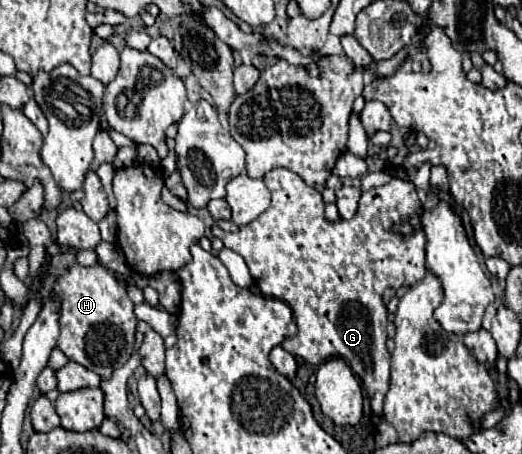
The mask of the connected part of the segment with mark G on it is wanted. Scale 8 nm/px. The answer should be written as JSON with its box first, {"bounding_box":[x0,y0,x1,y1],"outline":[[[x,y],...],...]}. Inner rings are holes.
{"bounding_box":[212,169,426,417],"outline":[[[272,169],[268,171],[268,175],[264,175],[264,183],[272,193],[270,207],[252,223],[240,227],[236,233],[226,233],[214,225],[212,237],[222,239],[224,247],[244,257],[252,279],[256,279],[256,287],[264,297],[276,297],[292,307],[298,333],[292,339],[284,339],[282,349],[296,357],[302,357],[310,365],[320,365],[334,357],[350,361],[352,371],[362,379],[362,385],[368,393],[372,413],[382,417],[382,403],[390,383],[390,353],[386,349],[386,307],[382,303],[382,293],[388,287],[398,289],[414,285],[426,275],[424,235],[418,231],[412,237],[402,237],[390,231],[390,227],[402,219],[408,219],[412,225],[418,223],[416,219],[420,213],[420,201],[416,195],[416,187],[410,181],[392,179],[382,187],[374,187],[362,193],[358,211],[352,219],[328,221],[324,217],[322,195],[314,187],[306,185],[304,179],[294,171]]]}

